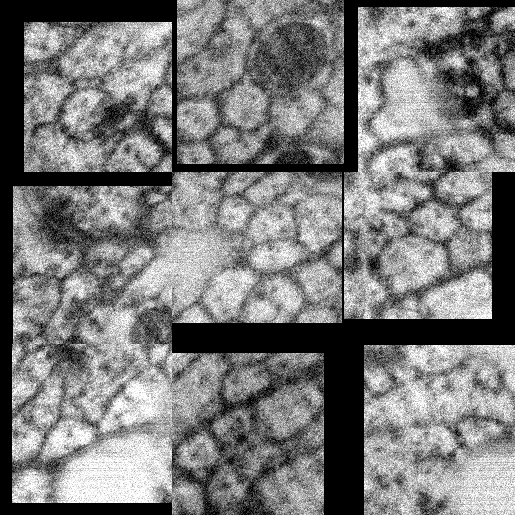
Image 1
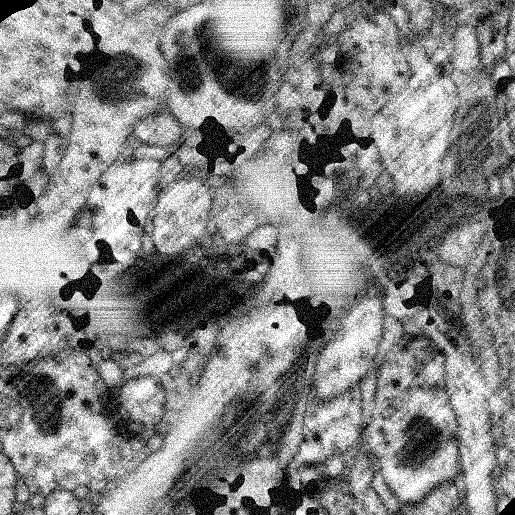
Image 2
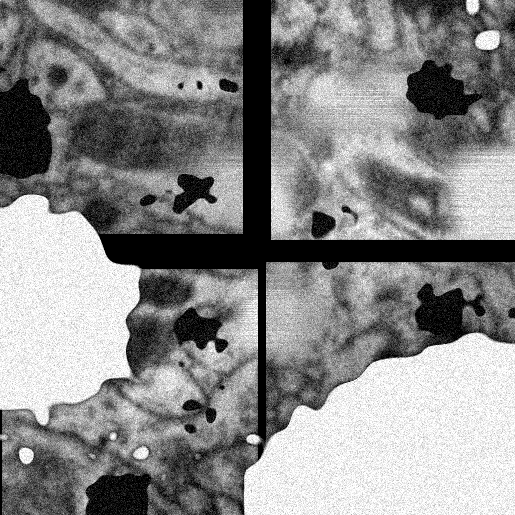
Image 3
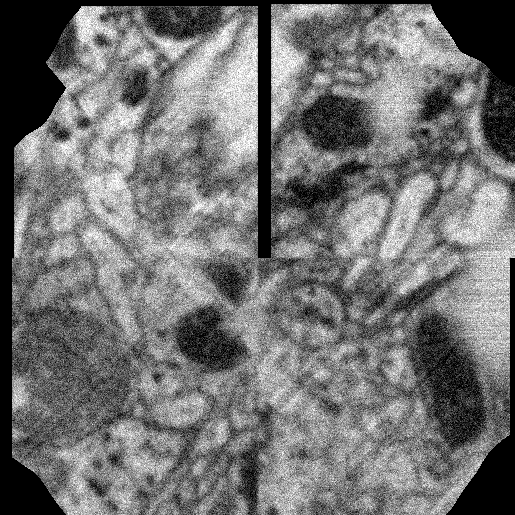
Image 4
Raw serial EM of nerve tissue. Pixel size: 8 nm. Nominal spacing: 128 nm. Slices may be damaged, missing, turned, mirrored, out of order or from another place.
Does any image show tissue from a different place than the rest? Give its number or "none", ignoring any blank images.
1

